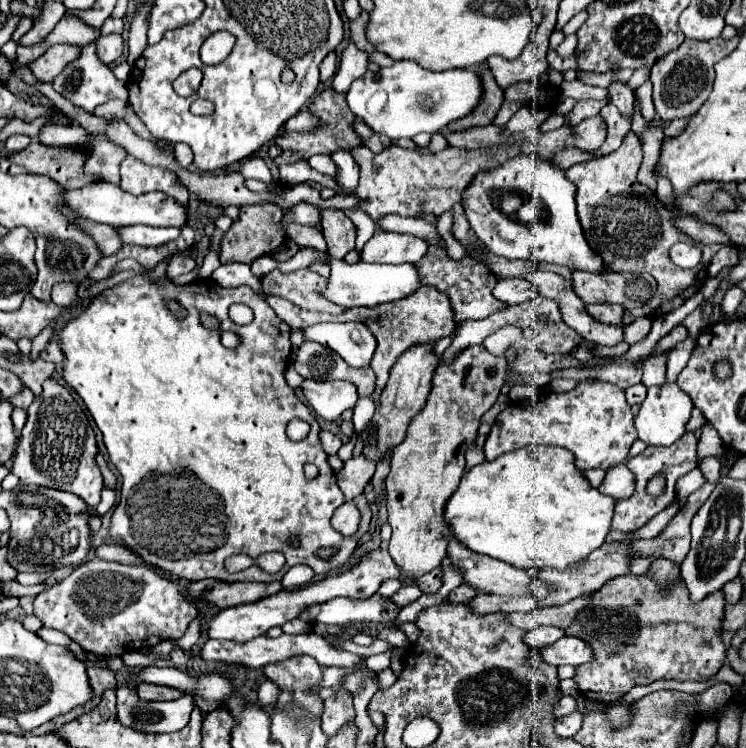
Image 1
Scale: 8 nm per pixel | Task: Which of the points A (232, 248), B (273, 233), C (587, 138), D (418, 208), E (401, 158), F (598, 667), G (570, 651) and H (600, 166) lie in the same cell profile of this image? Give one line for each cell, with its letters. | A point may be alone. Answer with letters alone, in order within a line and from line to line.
A B
C
D E
F
G
H

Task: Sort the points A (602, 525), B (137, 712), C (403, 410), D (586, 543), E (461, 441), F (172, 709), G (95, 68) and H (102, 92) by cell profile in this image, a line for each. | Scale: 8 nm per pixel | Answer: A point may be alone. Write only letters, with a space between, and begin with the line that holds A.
A D
B F
C
E
G H

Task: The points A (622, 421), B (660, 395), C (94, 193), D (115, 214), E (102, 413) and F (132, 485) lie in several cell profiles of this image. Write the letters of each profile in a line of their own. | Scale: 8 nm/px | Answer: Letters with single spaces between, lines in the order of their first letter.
A
B
C D
E F

